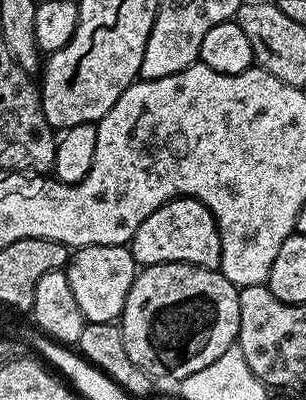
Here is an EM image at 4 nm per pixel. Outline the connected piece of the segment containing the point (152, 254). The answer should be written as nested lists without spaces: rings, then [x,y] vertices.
[[[177,197],[165,203],[137,227],[129,248],[139,267],[153,264],[193,264],[207,269],[219,269],[221,263],[221,235],[211,212],[191,197]]]

